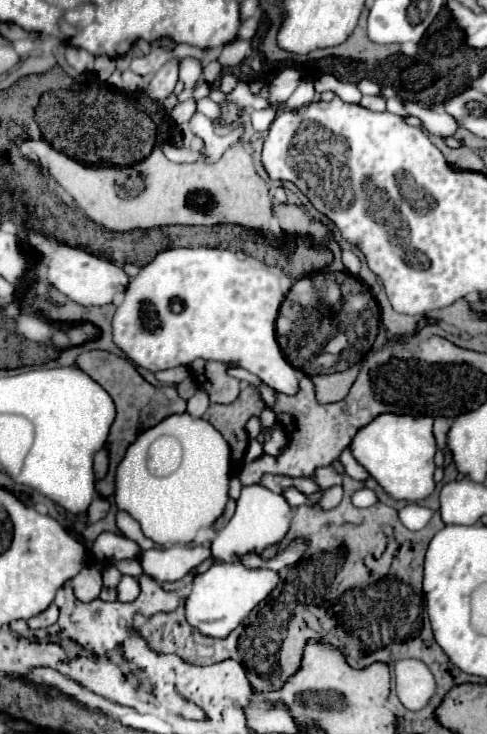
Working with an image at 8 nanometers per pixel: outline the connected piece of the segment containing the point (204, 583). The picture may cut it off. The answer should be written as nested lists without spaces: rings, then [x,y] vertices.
[[[235,557],[229,563],[217,561],[213,569],[195,577],[191,595],[185,601],[187,621],[205,635],[227,637],[239,625],[239,621],[243,621],[249,615],[249,611],[271,593],[275,585],[277,585],[275,571],[263,569],[249,571],[239,563],[239,557]]]

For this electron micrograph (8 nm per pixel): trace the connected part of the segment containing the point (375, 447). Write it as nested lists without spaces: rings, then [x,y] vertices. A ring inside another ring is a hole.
[[[381,413],[361,427],[349,445],[353,457],[367,473],[383,487],[383,491],[393,499],[421,501],[429,497],[435,489],[435,439],[433,439],[433,419],[431,417],[409,417],[397,413]]]

